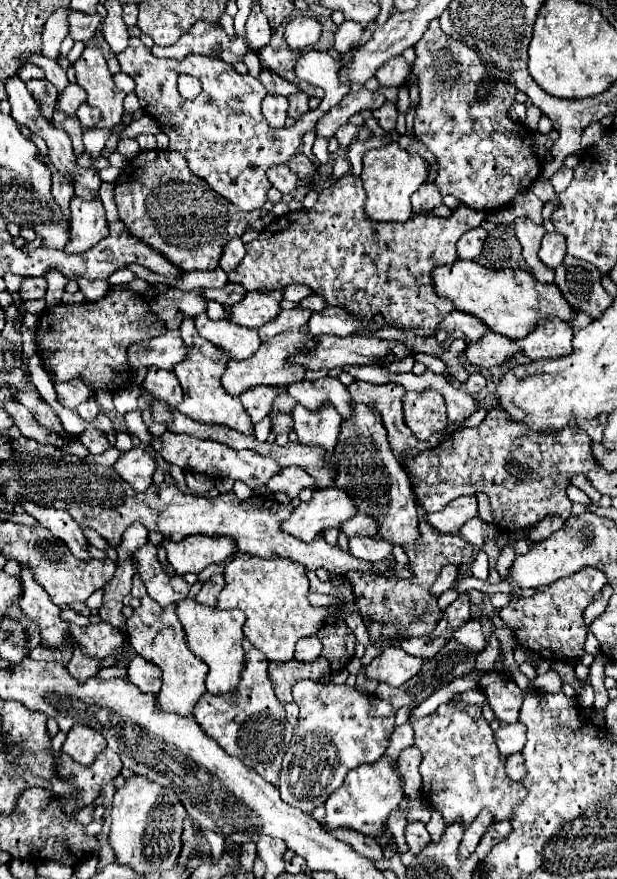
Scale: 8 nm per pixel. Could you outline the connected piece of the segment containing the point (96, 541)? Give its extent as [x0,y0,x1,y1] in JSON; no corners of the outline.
[82,527,110,550]

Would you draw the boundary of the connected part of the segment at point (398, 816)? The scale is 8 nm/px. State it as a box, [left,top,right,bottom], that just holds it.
[388,809,409,854]

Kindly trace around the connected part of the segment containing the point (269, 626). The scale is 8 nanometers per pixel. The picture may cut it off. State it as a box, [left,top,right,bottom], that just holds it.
[218,555,334,663]

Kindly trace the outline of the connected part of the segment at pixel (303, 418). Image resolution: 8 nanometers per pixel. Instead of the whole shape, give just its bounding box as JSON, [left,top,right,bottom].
[292,403,342,463]

